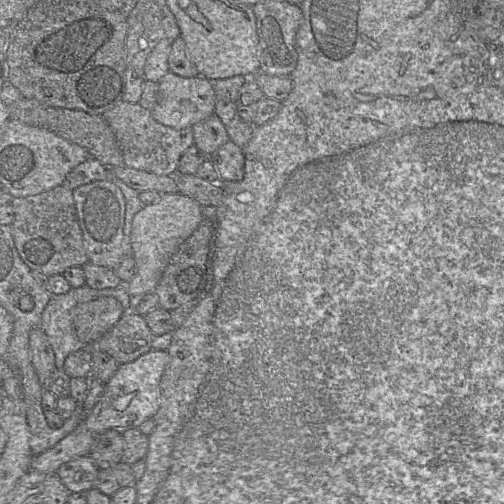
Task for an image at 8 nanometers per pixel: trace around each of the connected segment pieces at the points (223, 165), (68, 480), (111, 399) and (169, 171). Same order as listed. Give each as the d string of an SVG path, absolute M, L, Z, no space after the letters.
M231 140L207 157L213 164L220 182L240 181L244 174L244 154Z
M80 456L62 464L56 475L71 492L87 492L95 487L98 471L90 456Z
M153 349L132 362L120 364L105 384L101 400L84 416L87 429L93 434L100 434L109 429L124 432L138 428L144 421L153 419L160 407L160 382L168 364L168 350Z
M121 101L104 112L103 119L111 128L122 153L123 165L156 175L173 176L183 153L194 144L193 129L174 129L158 123L151 112L138 103Z

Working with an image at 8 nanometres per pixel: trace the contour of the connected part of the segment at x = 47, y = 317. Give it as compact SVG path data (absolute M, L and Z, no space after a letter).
M121 283L119 286L115 288L105 288L105 289L94 289L85 284L78 288L71 287L70 290L66 293L53 294L51 296L48 304L46 305L42 313L39 326L47 335L51 347L54 351L56 369L60 370L64 369L65 359L70 353L77 351L79 349L83 349L88 345L92 345L92 344L85 344L78 338L74 329L73 311L75 307L80 303L87 302L101 296L112 296L117 300L119 300L125 312L126 311L136 312L136 306L138 305L143 295L130 296L127 290L127 285Z

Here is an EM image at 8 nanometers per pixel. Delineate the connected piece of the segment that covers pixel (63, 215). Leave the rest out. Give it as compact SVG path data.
M59 185L37 195L12 198L10 204L14 212L10 225L14 245L31 270L50 277L88 262L72 190Z

